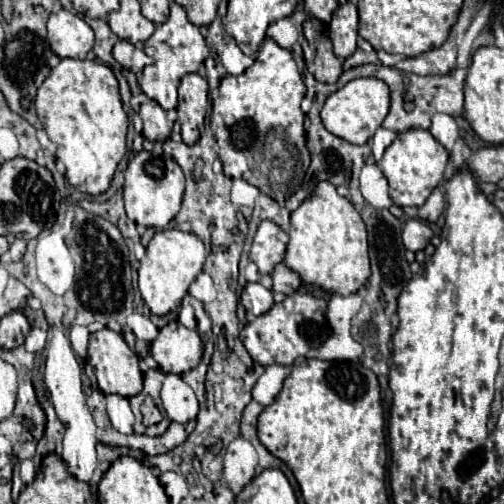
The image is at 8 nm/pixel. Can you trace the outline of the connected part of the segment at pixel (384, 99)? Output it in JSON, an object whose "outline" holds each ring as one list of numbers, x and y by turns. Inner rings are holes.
{"outline":[[357,78,347,82,343,88,333,92,321,110,321,120,329,132,335,136,349,140,351,144,365,144,373,138,375,130,383,124,389,114,389,86,379,78]]}

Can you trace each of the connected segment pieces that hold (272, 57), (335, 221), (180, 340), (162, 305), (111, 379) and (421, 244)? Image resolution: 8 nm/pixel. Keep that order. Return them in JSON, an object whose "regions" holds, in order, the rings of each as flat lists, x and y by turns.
{"regions":[[[265,38,265,42,261,44,253,66,249,66,241,76,225,76,221,80,219,98,213,102,215,106,211,112,211,130,217,136,219,160,223,162,223,172,227,178,243,178,277,202,287,200,293,192,299,190,309,168,309,150,305,146,307,140,303,128,305,114,299,106,305,92,307,88,291,52,269,38]],[[319,182,313,196,301,202,291,214,287,234,289,242,283,262,297,272,303,282,343,296,359,292,365,286,369,278,365,224,355,206,345,196,339,196,331,182]],[[173,320,159,330,159,336,151,344,151,356,165,374,185,374,199,364,203,342,197,330,189,330]],[[177,228,161,230,147,244,147,254,139,266,139,292,151,314,165,316,181,306,189,284,201,274,205,264,203,242,195,234,185,234]],[[103,328,91,334,89,340,89,364,95,370,95,378,97,378,97,386,103,394,119,394,125,398,131,398,135,394,141,392,143,388,143,374,139,370,139,358,135,352,131,352,131,348,125,344,123,336]],[[411,218,411,220,405,222,405,228,403,228,405,248,409,248,413,252,419,252,429,244,431,238,433,238,433,230,429,228,427,222,423,222,419,218]]]}

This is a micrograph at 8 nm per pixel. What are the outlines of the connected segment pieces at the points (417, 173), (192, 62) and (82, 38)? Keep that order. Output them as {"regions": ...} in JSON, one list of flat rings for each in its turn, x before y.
{"regions":[[[407,130,397,134,393,144,385,150,383,158,377,162,377,166,383,170,385,178,389,180,389,196,393,204,405,208,405,206,421,206,435,186,439,186,445,164,449,160,447,150,437,144,437,140,429,134,423,134,421,130]],[[171,4,171,14,165,24,161,24,153,36,145,42,145,54,151,56,155,62,142,71,139,84,141,90,155,102,161,104,163,110,171,110,177,106,177,86,185,74,197,72,199,66,209,56,209,48,205,38,201,36,199,28,187,20,185,10,179,4]],[[59,10,47,20,47,40,59,58,83,60,93,48,95,36,89,24,69,10]]]}

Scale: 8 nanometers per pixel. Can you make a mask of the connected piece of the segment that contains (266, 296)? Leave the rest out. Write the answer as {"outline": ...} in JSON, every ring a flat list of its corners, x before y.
{"outline":[[259,282,255,284,247,284,243,288,243,294,241,294,241,304,245,306,245,310,253,312,255,316,259,314,265,314,271,306,273,306,273,294,271,290,263,288]]}

